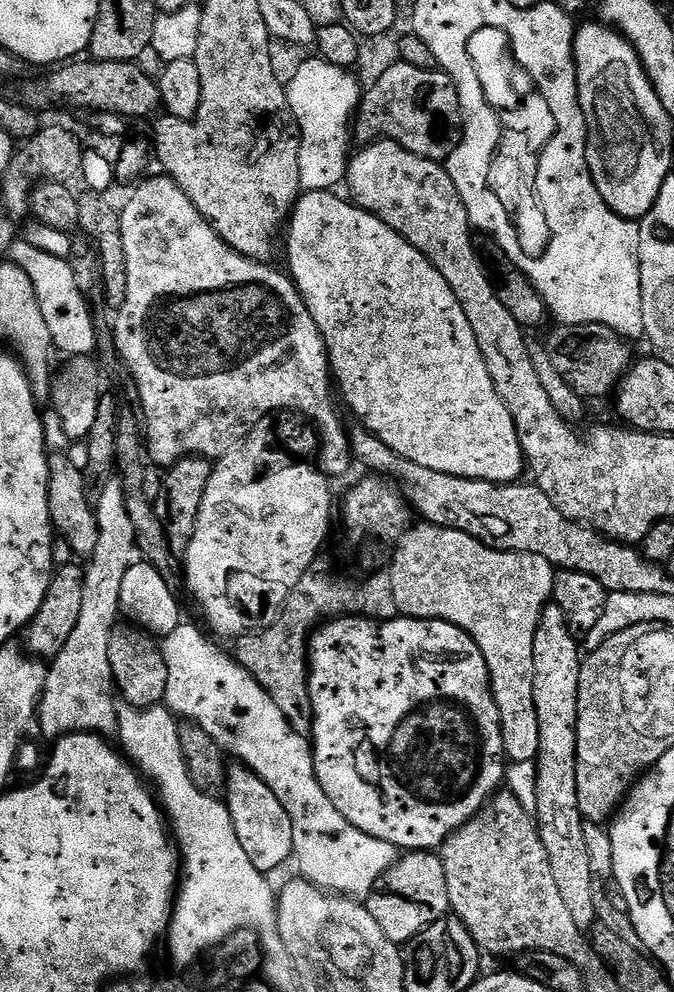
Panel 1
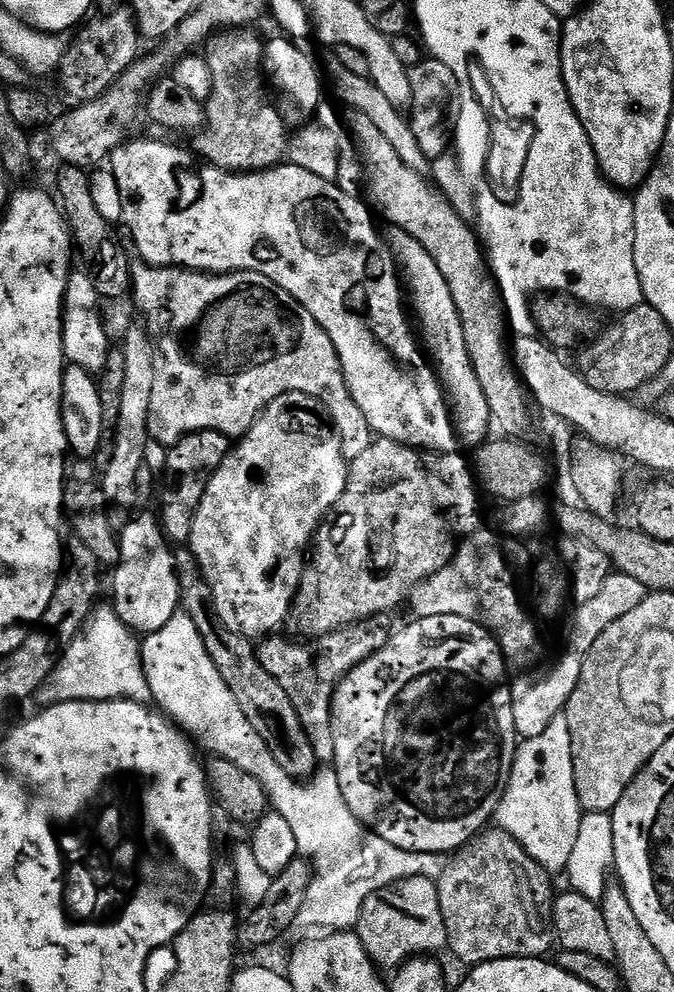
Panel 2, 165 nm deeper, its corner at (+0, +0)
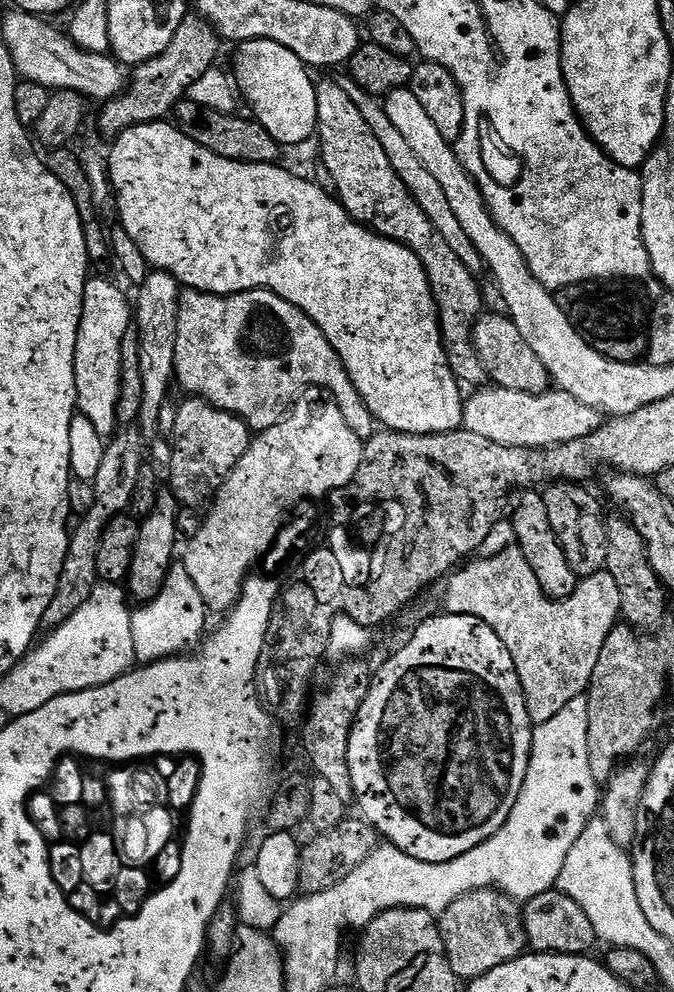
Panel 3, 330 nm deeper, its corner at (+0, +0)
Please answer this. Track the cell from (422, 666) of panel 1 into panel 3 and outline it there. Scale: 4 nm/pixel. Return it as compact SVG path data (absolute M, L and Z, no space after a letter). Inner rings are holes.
M439 615L432 616L425 624L418 625L416 633L380 669L375 669L372 685L366 694L366 702L362 702L362 710L352 727L348 751L350 782L354 782L354 804L355 807L360 807L359 815L393 848L410 854L410 858L418 858L431 864L450 862L474 850L474 846L489 840L506 822L506 818L510 818L510 810L514 810L514 802L518 802L522 782L526 782L534 731L518 670L514 670L514 658L510 658L510 650L502 646L502 638L498 638L498 634L494 634L494 630L486 626L486 622L473 616Z

